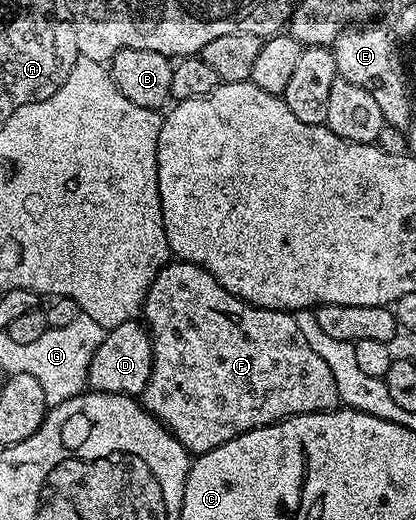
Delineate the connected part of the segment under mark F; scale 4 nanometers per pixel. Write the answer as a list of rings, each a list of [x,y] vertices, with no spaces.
[[[170,262],[159,270],[155,282],[151,282],[145,295],[143,324],[148,329],[152,340],[153,369],[145,391],[141,393],[139,399],[144,404],[146,412],[156,416],[191,454],[210,452],[215,450],[215,446],[223,446],[223,442],[227,442],[239,434],[247,434],[251,430],[268,424],[276,424],[278,420],[301,416],[305,412],[327,412],[338,407],[335,374],[331,374],[327,362],[323,362],[323,358],[319,358],[319,354],[315,354],[315,350],[311,350],[311,346],[307,346],[307,338],[303,338],[303,333],[299,330],[296,315],[289,310],[260,308],[245,300],[240,300],[238,296],[227,291],[210,272],[199,266],[184,262]]]

